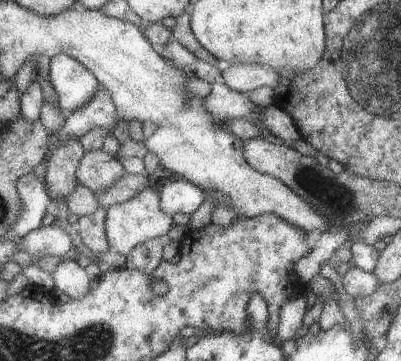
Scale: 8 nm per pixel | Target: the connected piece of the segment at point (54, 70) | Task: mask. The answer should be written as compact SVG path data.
M64 52L49 59L48 80L58 96L59 107L67 112L85 104L99 87L93 73Z

